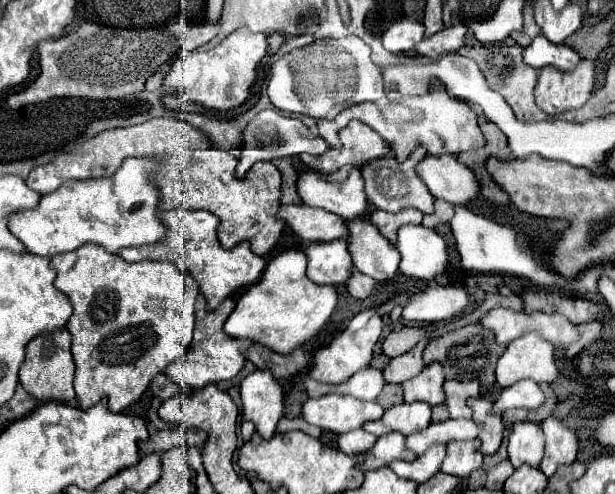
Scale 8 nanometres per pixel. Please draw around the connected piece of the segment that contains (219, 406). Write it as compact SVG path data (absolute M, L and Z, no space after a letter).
M208 384L200 390L194 390L190 396L174 396L170 400L166 400L160 410L158 410L160 418L166 422L188 422L188 426L196 426L206 430L210 436L212 434L232 434L232 440L236 438L236 416L238 416L238 408L232 402L232 398L220 390L216 384Z

